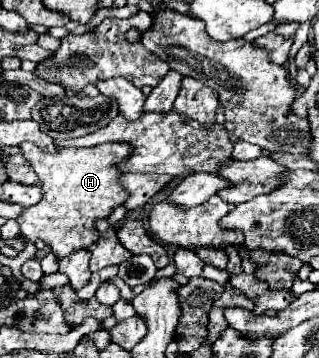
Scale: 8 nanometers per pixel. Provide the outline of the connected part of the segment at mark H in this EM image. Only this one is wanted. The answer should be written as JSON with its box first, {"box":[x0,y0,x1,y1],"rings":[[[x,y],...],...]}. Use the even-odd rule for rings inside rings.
{"box":[16,142,130,260],"rings":[[[26,142],[20,144],[22,156],[34,168],[42,186],[42,200],[34,206],[22,210],[16,218],[20,224],[20,240],[24,244],[36,244],[42,240],[54,254],[56,260],[72,254],[74,250],[86,250],[94,244],[100,234],[94,228],[94,222],[106,218],[112,208],[120,206],[128,194],[122,190],[116,170],[116,164],[130,154],[126,144],[100,144],[94,148],[58,148],[54,154],[38,150],[38,146]]]}

